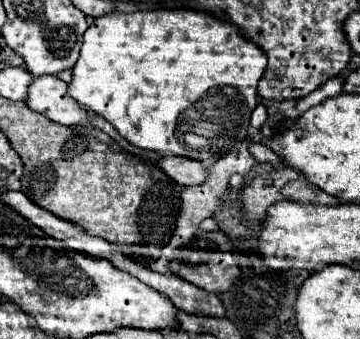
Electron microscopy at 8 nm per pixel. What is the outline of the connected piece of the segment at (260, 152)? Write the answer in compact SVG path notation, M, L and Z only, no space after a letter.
M263 142L251 144L251 154L253 154L253 158L257 162L271 162L273 166L281 166L281 162L277 160L277 156L273 156L273 152Z

